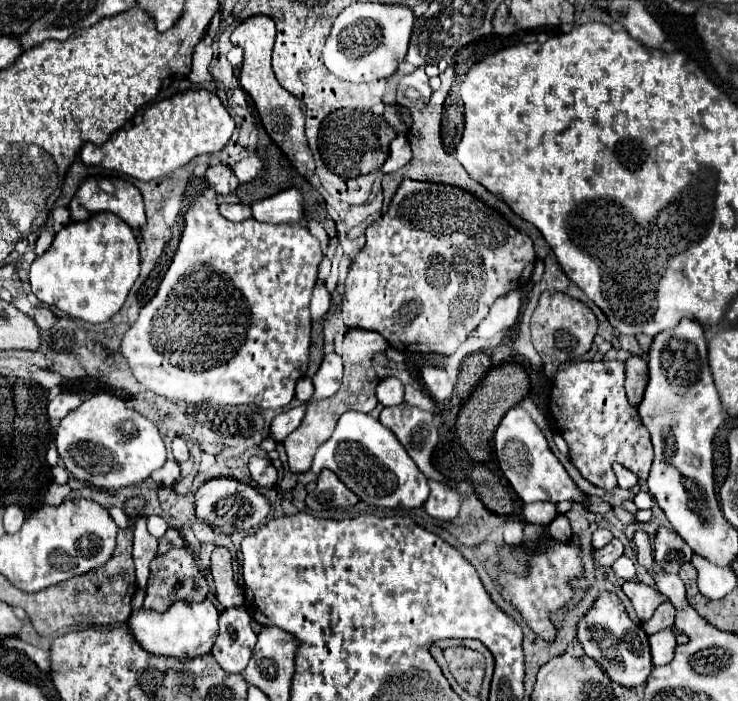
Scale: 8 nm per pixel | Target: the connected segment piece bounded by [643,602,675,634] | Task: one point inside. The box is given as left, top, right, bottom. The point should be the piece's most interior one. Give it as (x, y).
(664, 615)

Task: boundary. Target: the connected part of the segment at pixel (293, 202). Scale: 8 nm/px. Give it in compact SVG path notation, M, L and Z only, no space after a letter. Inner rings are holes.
M295 188L283 190L271 198L259 200L251 206L251 210L253 210L253 218L259 222L271 222L271 224L303 222L301 192Z

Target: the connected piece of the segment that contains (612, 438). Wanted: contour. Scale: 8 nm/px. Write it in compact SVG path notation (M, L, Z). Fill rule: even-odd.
M585 360L585 362L571 364L569 368L563 368L555 374L551 400L549 400L549 412L555 420L555 426L569 446L571 464L579 470L579 474L587 482L591 482L607 492L617 488L617 476L611 468L613 462L619 462L621 466L625 466L627 470L637 474L639 480L647 480L651 464L653 464L653 446L651 446L649 432L641 424L639 414L635 414L635 408L629 404L623 384L625 384L625 362L621 362L621 360L601 360L601 362Z

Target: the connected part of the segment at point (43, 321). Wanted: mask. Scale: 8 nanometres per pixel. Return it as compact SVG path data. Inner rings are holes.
M37 308L37 310L35 310L35 324L37 324L39 328L49 330L49 328L55 326L55 322L57 322L57 316L55 316L49 308Z

